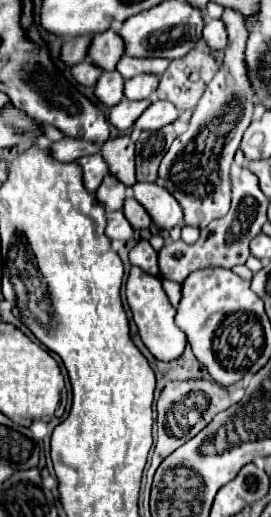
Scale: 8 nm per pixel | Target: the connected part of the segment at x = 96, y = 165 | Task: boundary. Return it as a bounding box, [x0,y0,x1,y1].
[78,154,108,192]

